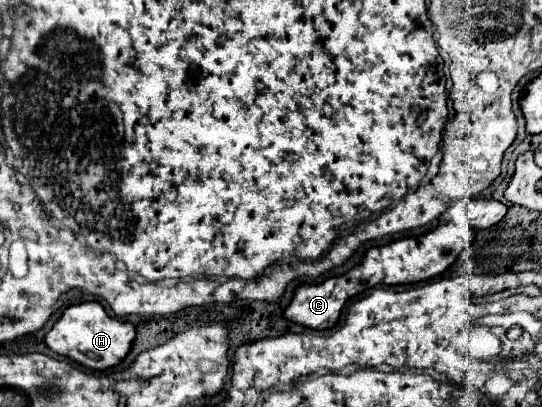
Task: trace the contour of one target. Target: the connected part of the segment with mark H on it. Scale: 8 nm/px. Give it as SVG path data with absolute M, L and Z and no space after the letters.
M83 302L69 306L53 328L45 334L45 344L59 356L67 356L91 370L107 370L117 366L131 348L135 326L111 318L99 302Z

